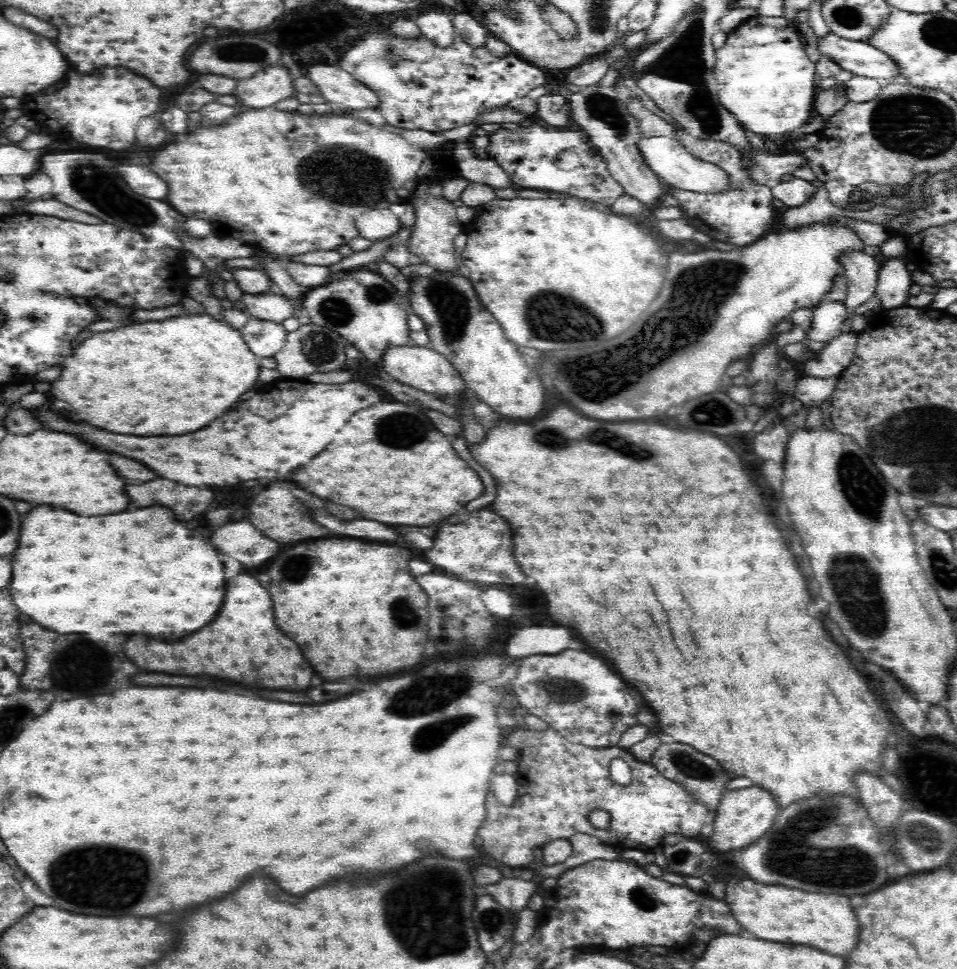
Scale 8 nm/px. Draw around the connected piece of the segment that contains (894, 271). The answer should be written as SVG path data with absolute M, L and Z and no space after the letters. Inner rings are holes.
M906 255L887 258L880 266L875 298L880 300L882 309L904 307L911 296L912 283L911 274L906 269Z

